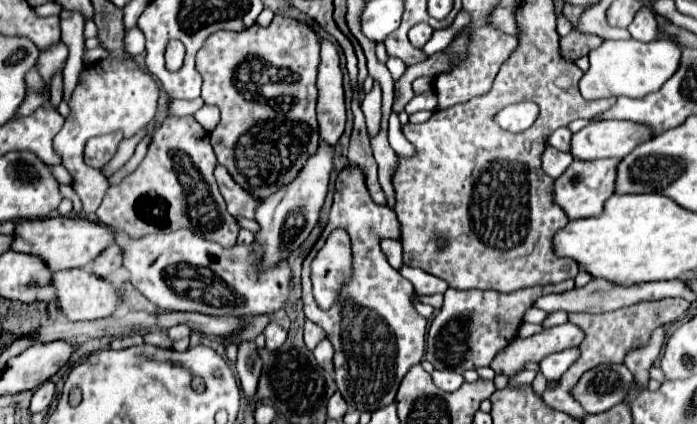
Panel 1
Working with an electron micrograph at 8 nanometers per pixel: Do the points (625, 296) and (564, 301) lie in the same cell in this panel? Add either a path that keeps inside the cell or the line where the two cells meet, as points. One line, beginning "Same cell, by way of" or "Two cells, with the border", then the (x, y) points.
Same cell, by way of (594, 299)

